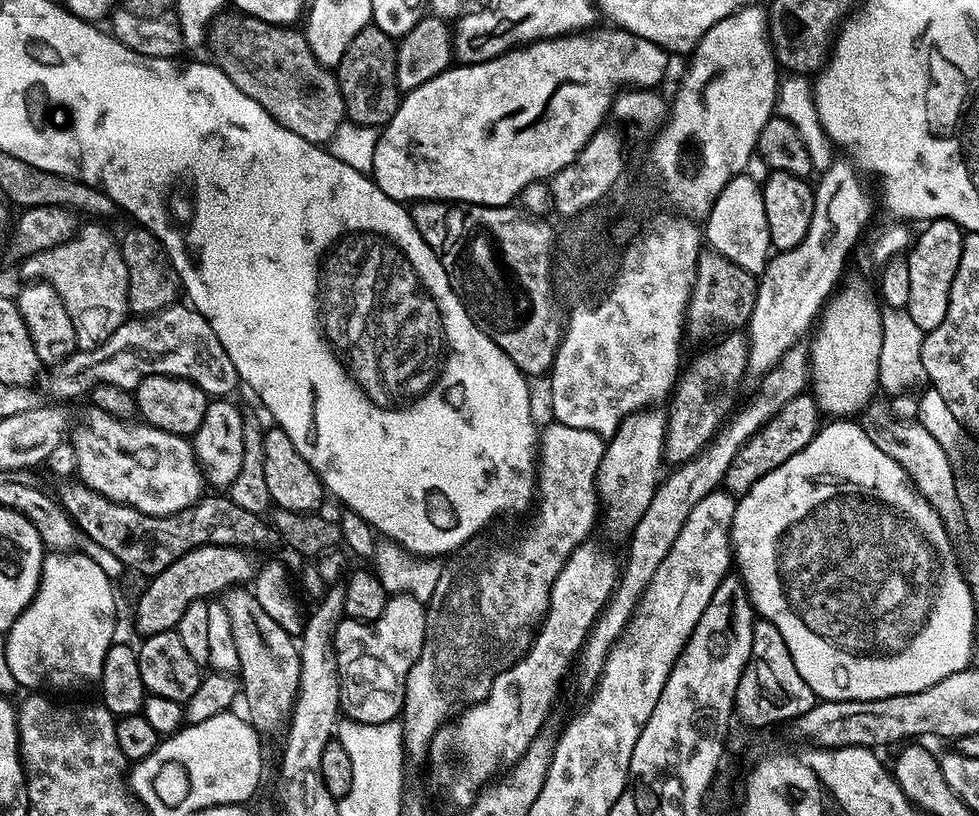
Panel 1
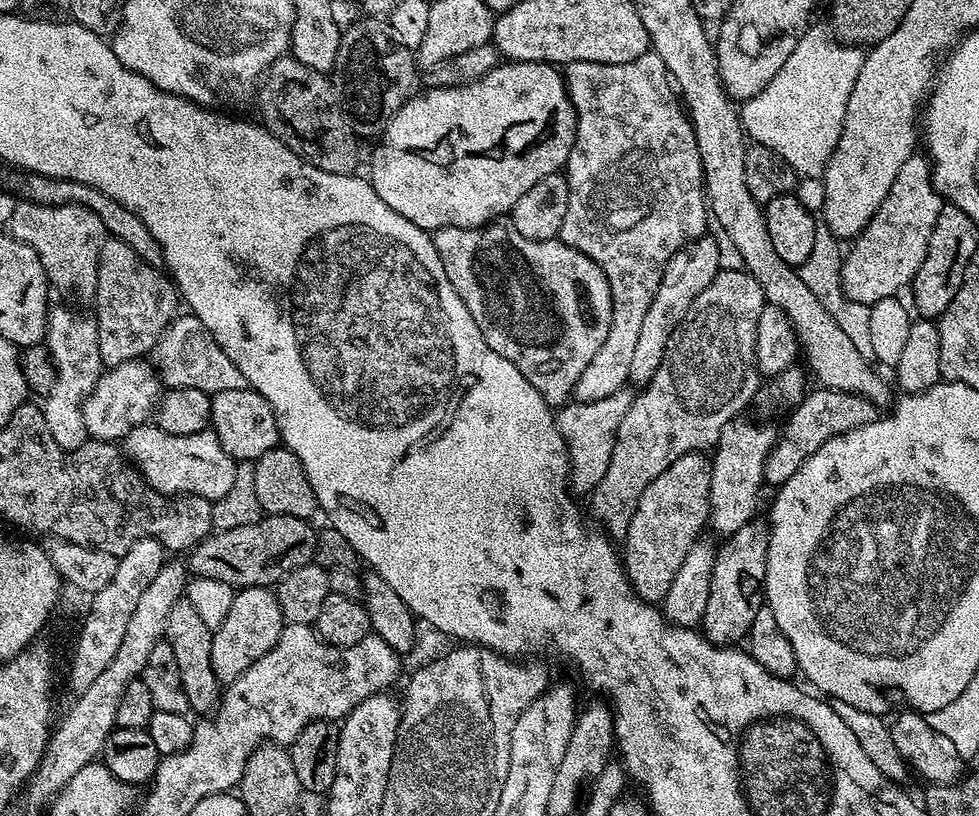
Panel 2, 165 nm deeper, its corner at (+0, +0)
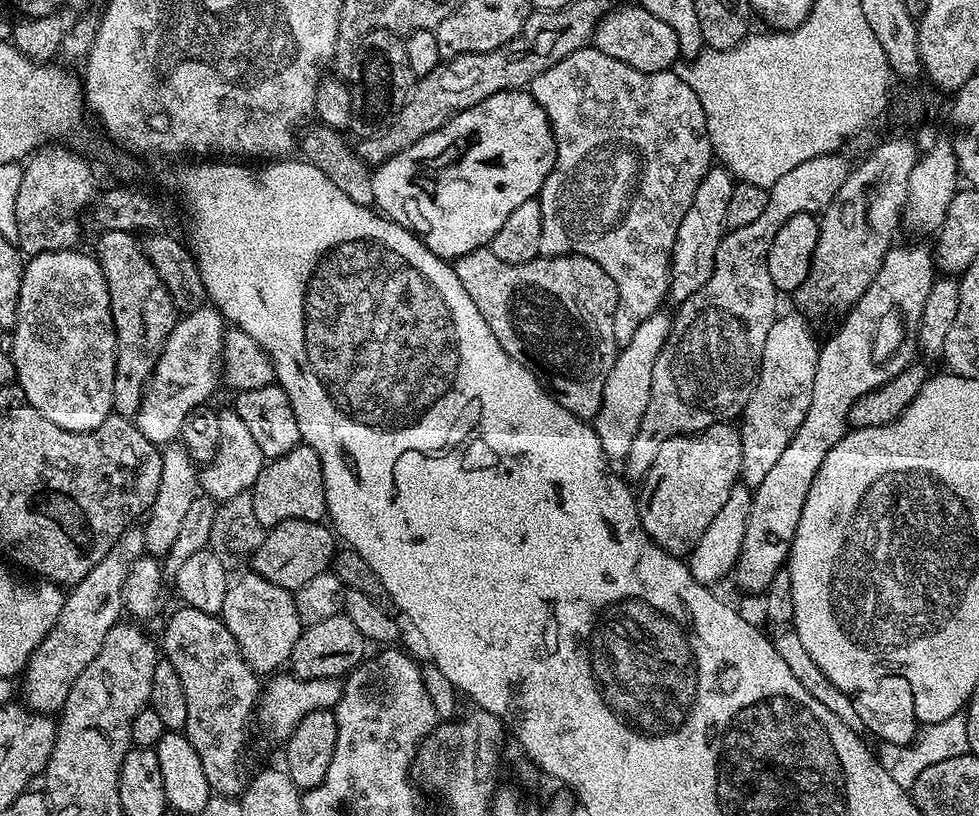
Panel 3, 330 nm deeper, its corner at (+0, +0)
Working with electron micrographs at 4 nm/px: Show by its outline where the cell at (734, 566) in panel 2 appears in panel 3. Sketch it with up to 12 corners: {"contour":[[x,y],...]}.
{"contour":[[894,246],[821,343],[802,426],[752,492],[734,569],[767,592],[822,458],[917,355],[937,279]]}

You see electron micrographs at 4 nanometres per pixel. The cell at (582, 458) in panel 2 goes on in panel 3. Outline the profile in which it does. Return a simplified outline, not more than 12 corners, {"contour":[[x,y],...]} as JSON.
{"contour":[[650,314],[617,351],[594,427],[604,455],[627,457],[650,402],[672,316]]}

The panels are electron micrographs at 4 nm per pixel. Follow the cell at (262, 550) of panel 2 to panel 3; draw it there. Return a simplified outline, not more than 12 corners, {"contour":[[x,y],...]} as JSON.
{"contour":[[327,523],[275,524],[251,571],[295,590],[329,571],[337,537]]}

